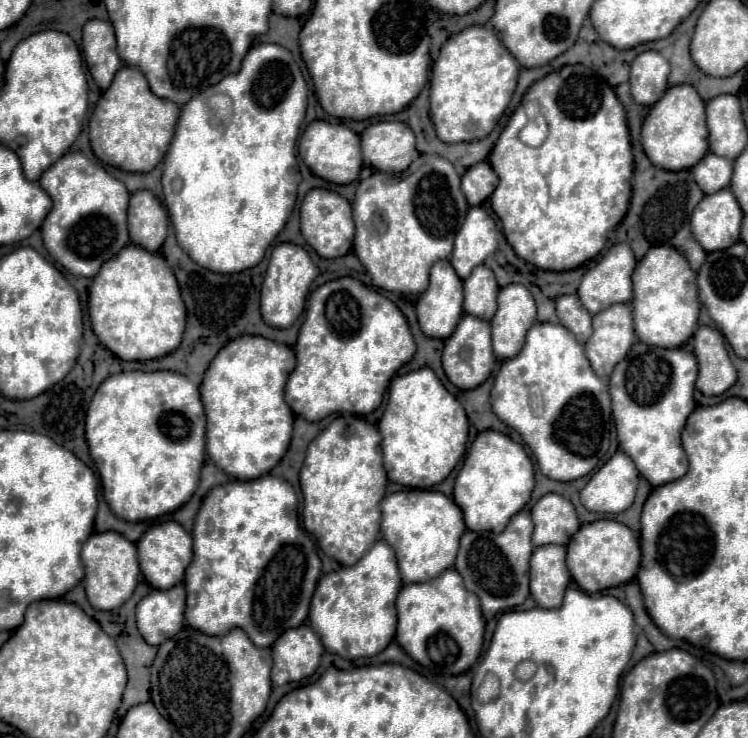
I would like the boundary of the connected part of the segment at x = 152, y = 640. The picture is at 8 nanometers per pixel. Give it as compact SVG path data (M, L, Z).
M182 583L168 591L152 589L136 605L136 627L142 639L150 645L160 645L164 639L174 637L184 625L186 591Z

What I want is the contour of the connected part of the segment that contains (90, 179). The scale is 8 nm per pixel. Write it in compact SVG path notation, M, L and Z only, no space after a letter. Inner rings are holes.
M80 151L66 153L58 159L58 163L42 173L38 183L52 199L52 209L42 223L44 247L54 261L72 275L94 277L104 261L112 259L130 243L126 229L126 209L130 199L128 189L122 181L114 179L100 165L94 165Z

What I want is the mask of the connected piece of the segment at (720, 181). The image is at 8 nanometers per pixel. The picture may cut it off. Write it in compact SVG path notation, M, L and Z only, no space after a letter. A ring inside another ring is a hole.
M708 153L692 167L692 175L694 175L694 181L700 185L700 189L706 191L706 195L720 191L730 185L732 161L722 159L720 155Z

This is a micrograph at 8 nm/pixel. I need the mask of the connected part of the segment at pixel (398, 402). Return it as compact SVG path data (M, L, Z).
M430 367L394 377L388 393L386 411L378 421L388 479L418 489L438 485L466 453L468 419L464 407L446 391Z

